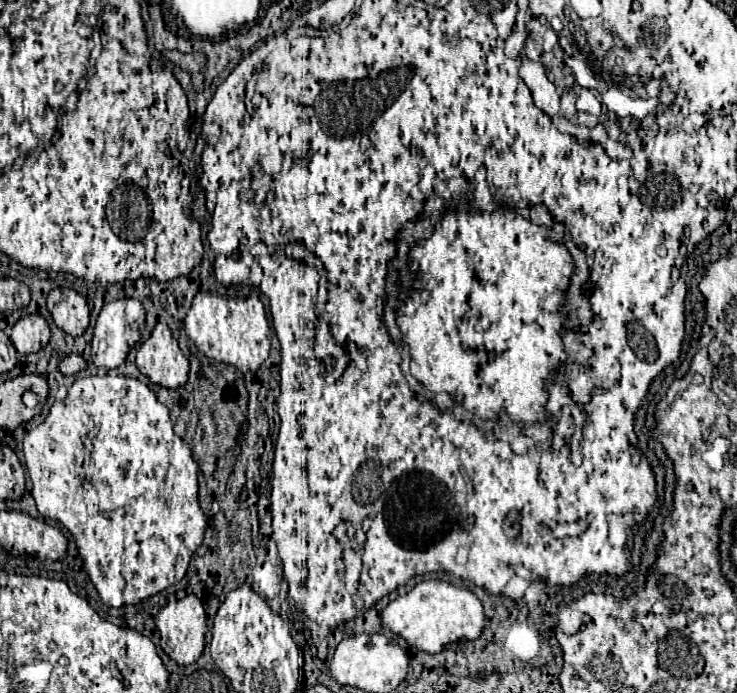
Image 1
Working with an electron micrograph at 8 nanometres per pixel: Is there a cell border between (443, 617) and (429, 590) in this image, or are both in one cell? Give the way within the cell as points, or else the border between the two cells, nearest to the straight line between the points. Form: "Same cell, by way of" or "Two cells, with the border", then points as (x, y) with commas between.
Same cell, by way of (437, 603)

